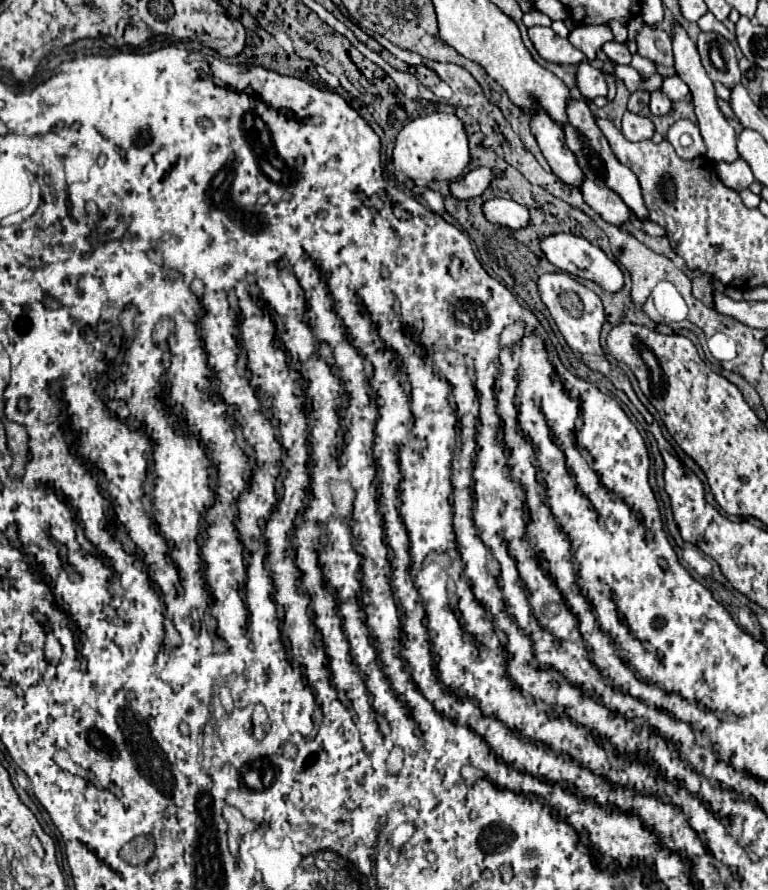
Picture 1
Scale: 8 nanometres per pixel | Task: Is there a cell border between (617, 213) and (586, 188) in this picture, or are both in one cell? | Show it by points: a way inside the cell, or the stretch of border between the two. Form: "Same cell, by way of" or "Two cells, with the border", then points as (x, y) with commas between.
Same cell, by way of (600, 205)

